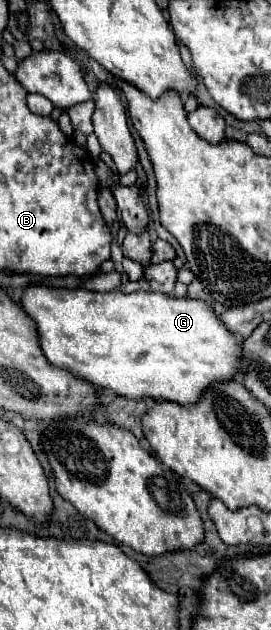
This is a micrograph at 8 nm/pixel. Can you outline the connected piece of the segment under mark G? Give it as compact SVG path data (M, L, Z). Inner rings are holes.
M26 285L20 307L36 323L40 349L50 363L70 371L94 387L108 389L114 395L128 399L152 397L192 405L198 401L202 389L214 381L232 379L240 369L240 343L236 343L236 337L222 325L216 313L196 299L176 299L152 291L124 293L116 289L94 293L86 289L74 291L48 285Z

